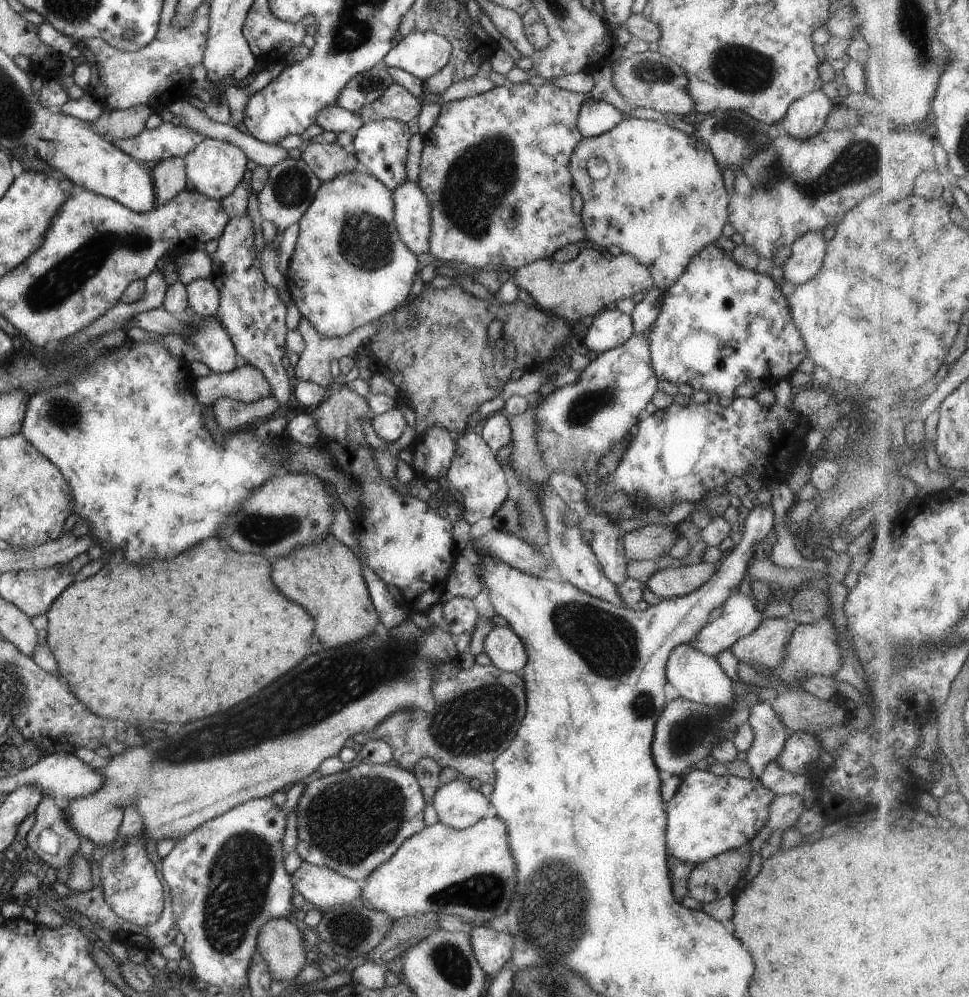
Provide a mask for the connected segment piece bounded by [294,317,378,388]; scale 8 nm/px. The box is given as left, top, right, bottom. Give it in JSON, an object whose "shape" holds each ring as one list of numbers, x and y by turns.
{"shape":[[300,317,296,329,302,336,304,349,298,354,298,360,294,366,295,378,299,381,315,383,320,387,326,388,334,382,331,373,329,373,329,361,334,358,341,358,341,356,354,356,354,350,360,343,368,340,368,338,378,329,378,324,377,322,365,323,342,337,322,337,317,334,313,325,311,325,306,318]]}

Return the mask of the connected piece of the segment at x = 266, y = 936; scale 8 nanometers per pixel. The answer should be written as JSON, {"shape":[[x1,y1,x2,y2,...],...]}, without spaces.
{"shape":[[289,917,270,918,257,933,256,951,275,980,291,980,305,966,307,946]]}

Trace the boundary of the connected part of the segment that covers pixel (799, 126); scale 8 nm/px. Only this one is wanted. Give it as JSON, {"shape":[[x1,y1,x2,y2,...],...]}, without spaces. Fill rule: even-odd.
{"shape":[[821,89,796,98,785,111,783,131,796,139,806,139,824,128,824,122,835,101,830,100]]}

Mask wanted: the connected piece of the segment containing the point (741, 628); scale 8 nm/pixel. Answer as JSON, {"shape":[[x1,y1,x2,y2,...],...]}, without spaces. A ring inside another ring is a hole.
{"shape":[[737,590,731,592,727,600,722,604,723,612,721,616,708,622,699,632,690,640,690,647,698,650,701,654,709,656,718,655,723,649,729,649,730,646,742,636,753,632,759,623,766,618,789,617,792,612,791,601,776,600,772,598,761,610,755,607,755,599,751,594,742,594]]}

